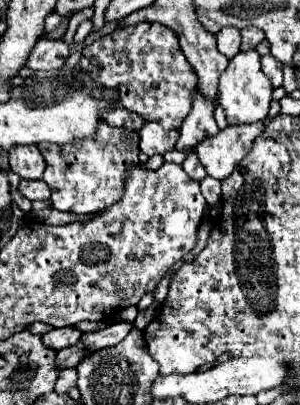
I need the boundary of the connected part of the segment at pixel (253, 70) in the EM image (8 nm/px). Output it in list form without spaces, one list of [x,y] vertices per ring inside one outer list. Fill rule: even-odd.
[[[257,50],[239,52],[231,58],[227,70],[219,76],[219,104],[227,112],[229,124],[251,124],[267,118],[273,86],[261,70],[261,54]]]

